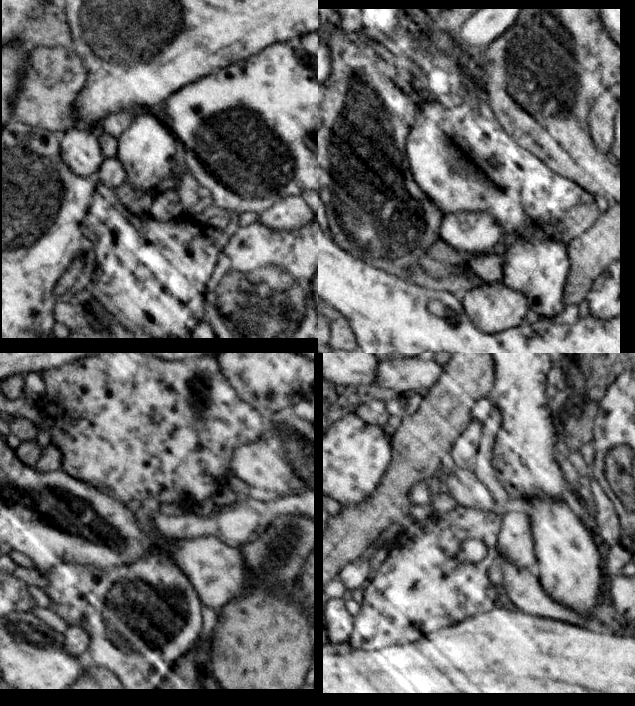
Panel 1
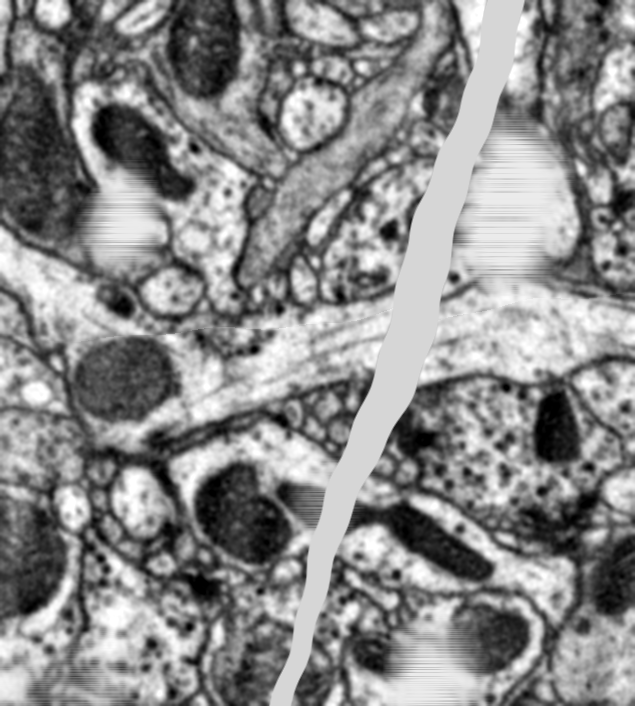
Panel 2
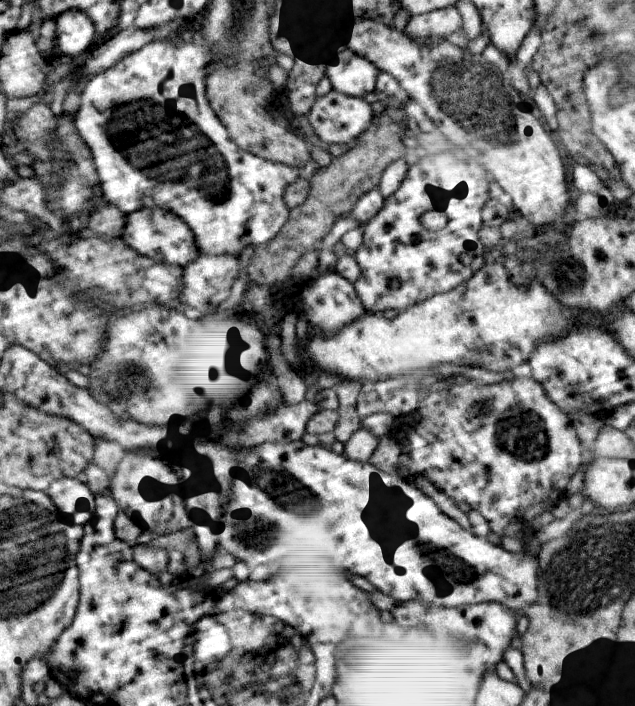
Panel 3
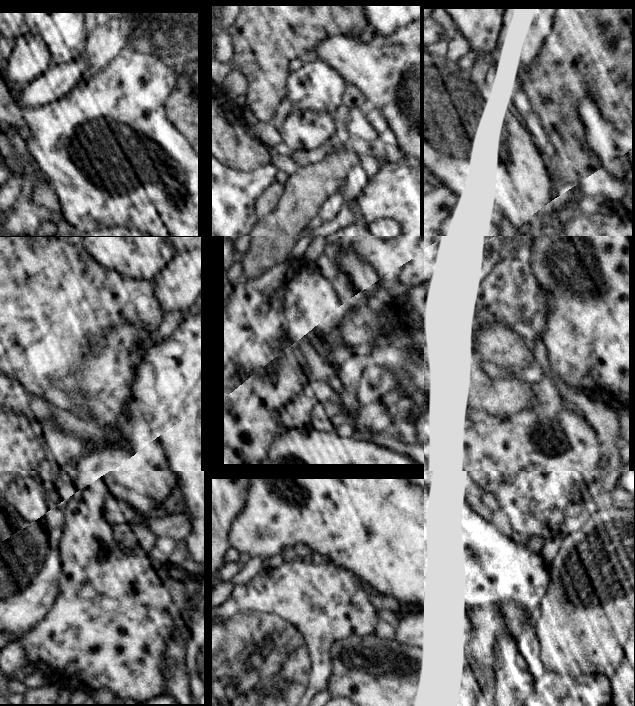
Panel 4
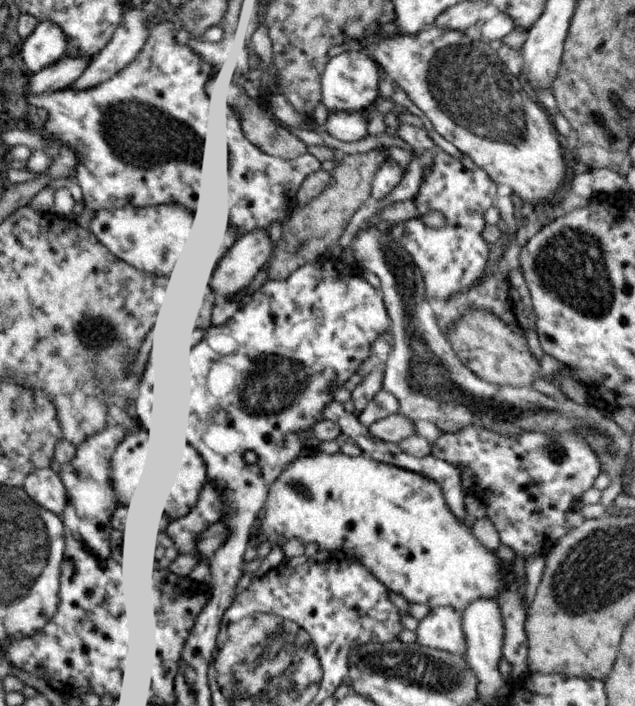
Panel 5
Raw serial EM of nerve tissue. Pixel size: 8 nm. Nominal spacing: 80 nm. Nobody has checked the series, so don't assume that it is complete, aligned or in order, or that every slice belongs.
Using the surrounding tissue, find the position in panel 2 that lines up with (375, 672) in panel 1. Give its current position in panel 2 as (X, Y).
(362, 326)

